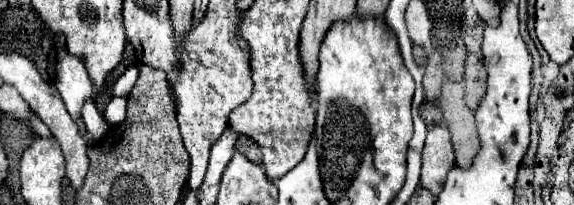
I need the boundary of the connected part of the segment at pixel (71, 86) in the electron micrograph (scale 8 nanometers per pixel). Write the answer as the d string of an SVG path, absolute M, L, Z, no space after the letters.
M62 50L58 56L58 64L56 64L56 76L58 76L56 88L58 88L69 114L78 124L80 136L86 140L86 144L90 144L84 122L82 122L82 106L92 98L94 86L90 80L90 74L86 72L84 58Z

